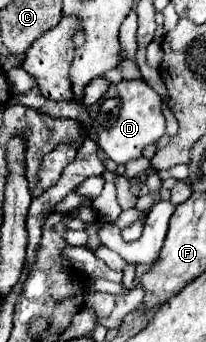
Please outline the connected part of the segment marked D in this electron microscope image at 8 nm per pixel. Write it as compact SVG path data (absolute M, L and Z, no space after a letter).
M138 79L114 83L98 103L88 107L88 113L100 149L118 165L142 157L142 149L150 143L158 143L166 127L160 95L148 83Z

